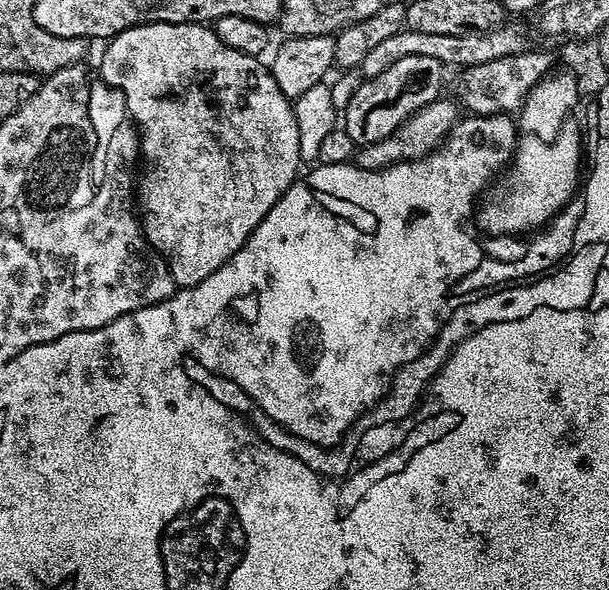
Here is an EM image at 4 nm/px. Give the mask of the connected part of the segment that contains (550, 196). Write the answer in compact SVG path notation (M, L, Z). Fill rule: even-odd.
M567 121L562 132L549 141L519 138L512 154L514 164L510 167L510 176L502 191L496 192L478 211L483 227L481 230L490 237L518 237L533 232L557 215L575 197L580 187L578 162L582 159L582 143L578 140L578 131L573 127L573 122Z

